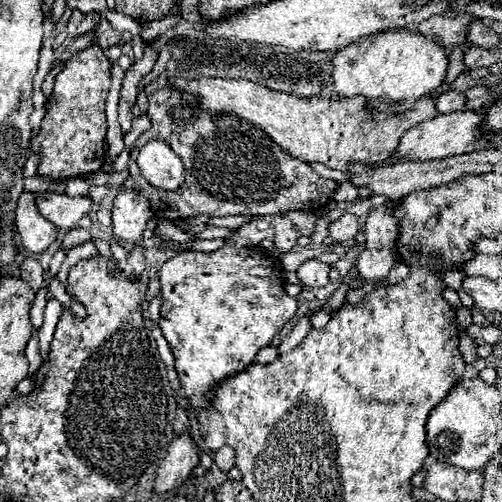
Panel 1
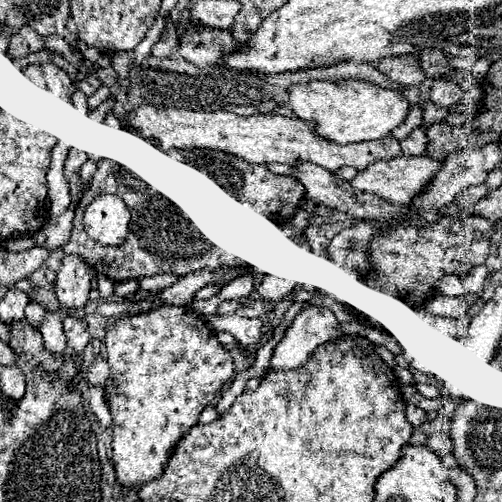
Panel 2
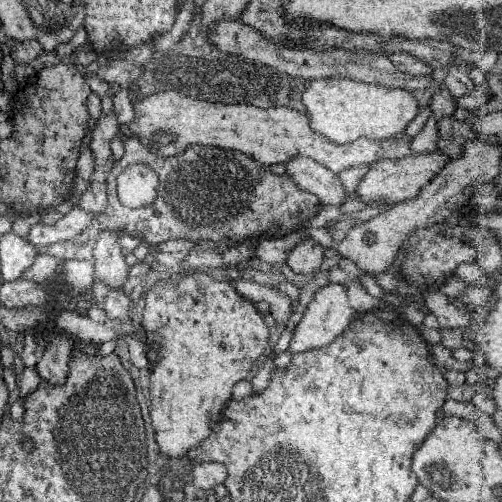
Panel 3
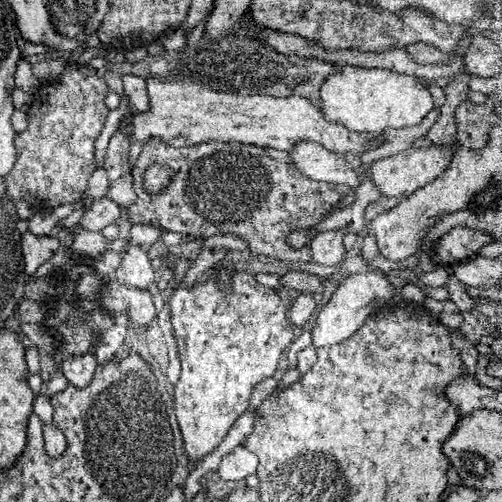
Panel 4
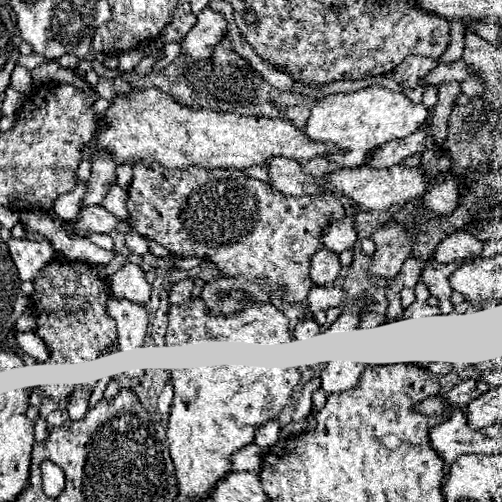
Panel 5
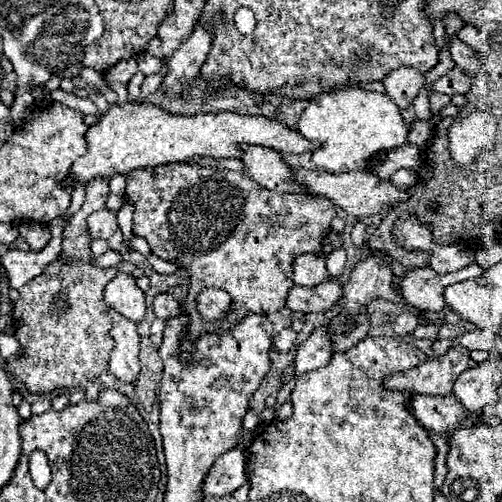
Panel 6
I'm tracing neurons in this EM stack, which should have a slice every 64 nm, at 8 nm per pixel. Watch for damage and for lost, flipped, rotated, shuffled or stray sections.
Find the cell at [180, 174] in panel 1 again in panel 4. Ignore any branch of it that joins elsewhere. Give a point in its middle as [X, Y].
[157, 178]

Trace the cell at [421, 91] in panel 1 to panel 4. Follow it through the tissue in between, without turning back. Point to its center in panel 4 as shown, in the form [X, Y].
[365, 101]

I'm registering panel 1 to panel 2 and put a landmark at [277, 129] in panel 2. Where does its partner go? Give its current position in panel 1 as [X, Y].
[314, 114]

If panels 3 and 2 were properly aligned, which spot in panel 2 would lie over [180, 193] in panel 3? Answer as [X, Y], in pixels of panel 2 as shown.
[147, 228]

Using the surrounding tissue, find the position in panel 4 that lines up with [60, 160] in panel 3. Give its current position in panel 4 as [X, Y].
[80, 155]

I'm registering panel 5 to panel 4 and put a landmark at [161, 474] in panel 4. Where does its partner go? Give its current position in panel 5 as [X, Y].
[153, 500]

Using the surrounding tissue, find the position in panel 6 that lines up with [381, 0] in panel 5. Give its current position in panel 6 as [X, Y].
[370, 2]

